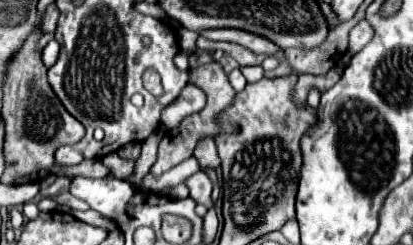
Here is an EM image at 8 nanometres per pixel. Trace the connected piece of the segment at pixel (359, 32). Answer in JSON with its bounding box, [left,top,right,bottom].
[349,19,375,55]

